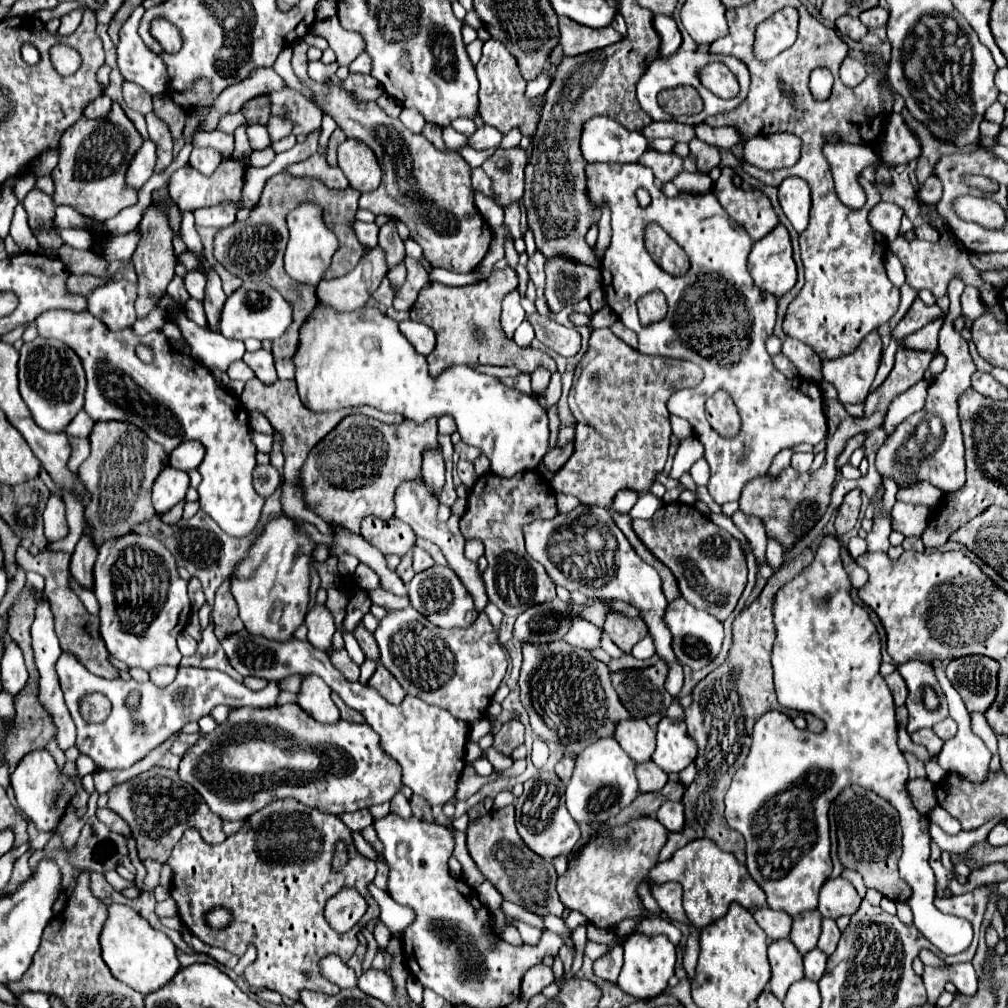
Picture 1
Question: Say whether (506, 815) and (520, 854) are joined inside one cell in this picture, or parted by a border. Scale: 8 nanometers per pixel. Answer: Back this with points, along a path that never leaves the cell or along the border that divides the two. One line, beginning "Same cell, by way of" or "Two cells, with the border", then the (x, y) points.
Same cell, by way of (511, 835)

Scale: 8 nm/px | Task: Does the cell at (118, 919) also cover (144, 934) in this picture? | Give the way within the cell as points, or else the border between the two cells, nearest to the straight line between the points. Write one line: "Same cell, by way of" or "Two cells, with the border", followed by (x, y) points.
Same cell, by way of (131, 923)

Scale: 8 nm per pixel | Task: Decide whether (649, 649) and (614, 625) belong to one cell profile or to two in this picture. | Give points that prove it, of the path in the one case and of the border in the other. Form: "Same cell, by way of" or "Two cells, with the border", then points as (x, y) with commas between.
Two cells, with the border (631, 653), (632, 649), (638, 642), (648, 637)

